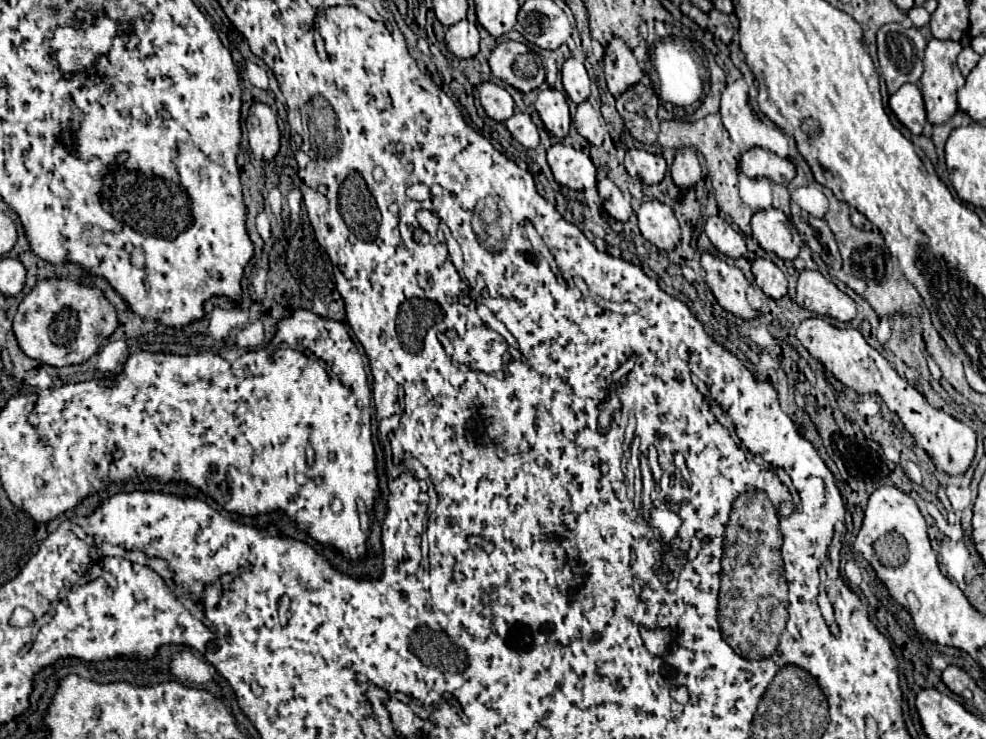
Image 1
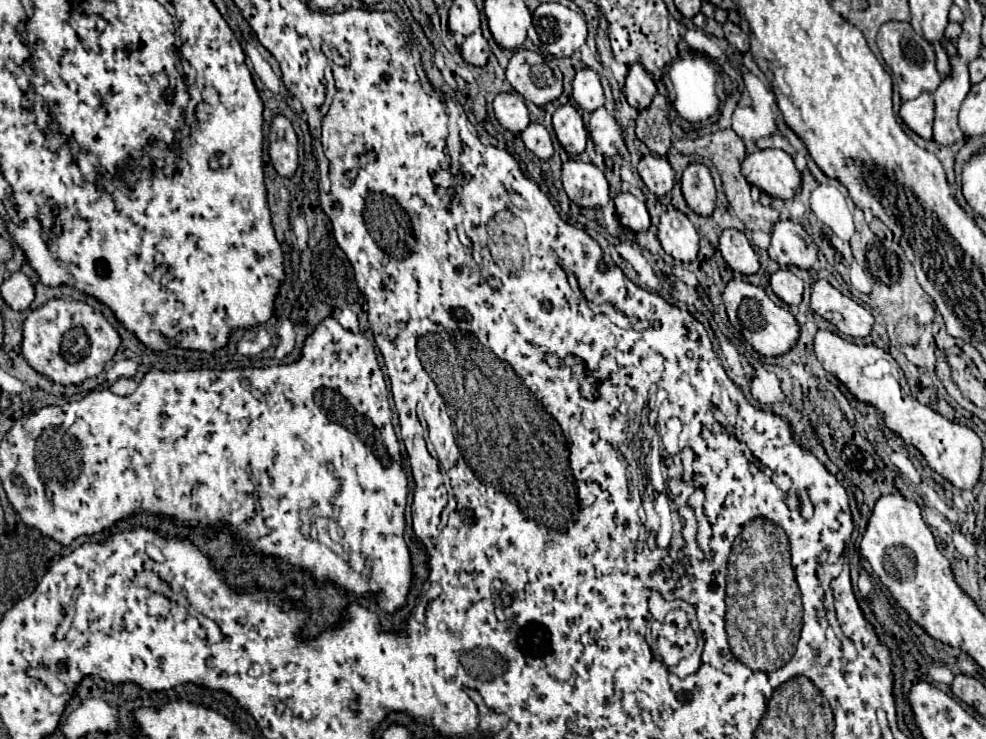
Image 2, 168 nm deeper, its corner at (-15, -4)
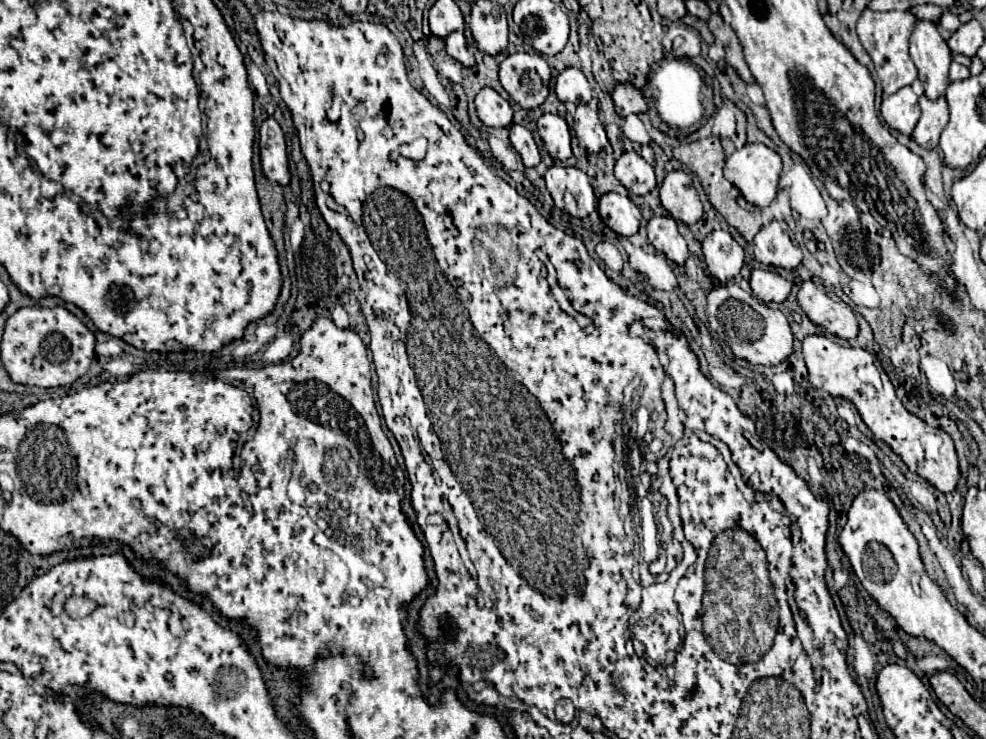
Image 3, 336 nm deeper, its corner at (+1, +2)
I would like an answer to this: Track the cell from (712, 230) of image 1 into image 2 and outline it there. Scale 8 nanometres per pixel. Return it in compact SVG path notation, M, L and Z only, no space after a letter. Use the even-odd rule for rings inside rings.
M726 229L720 237L720 251L724 261L742 275L754 275L760 269L760 261L756 251L744 233L736 229Z

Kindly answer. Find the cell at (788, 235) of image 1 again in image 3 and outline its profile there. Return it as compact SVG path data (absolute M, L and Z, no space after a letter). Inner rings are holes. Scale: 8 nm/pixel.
M770 221L754 237L756 261L772 267L796 269L802 263L802 251L796 247L780 221Z

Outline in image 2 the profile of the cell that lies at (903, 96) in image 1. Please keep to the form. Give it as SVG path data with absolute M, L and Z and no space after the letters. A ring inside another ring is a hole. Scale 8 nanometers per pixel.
M922 93L912 101L904 101L900 107L900 117L922 139L932 139L934 103L930 93Z

